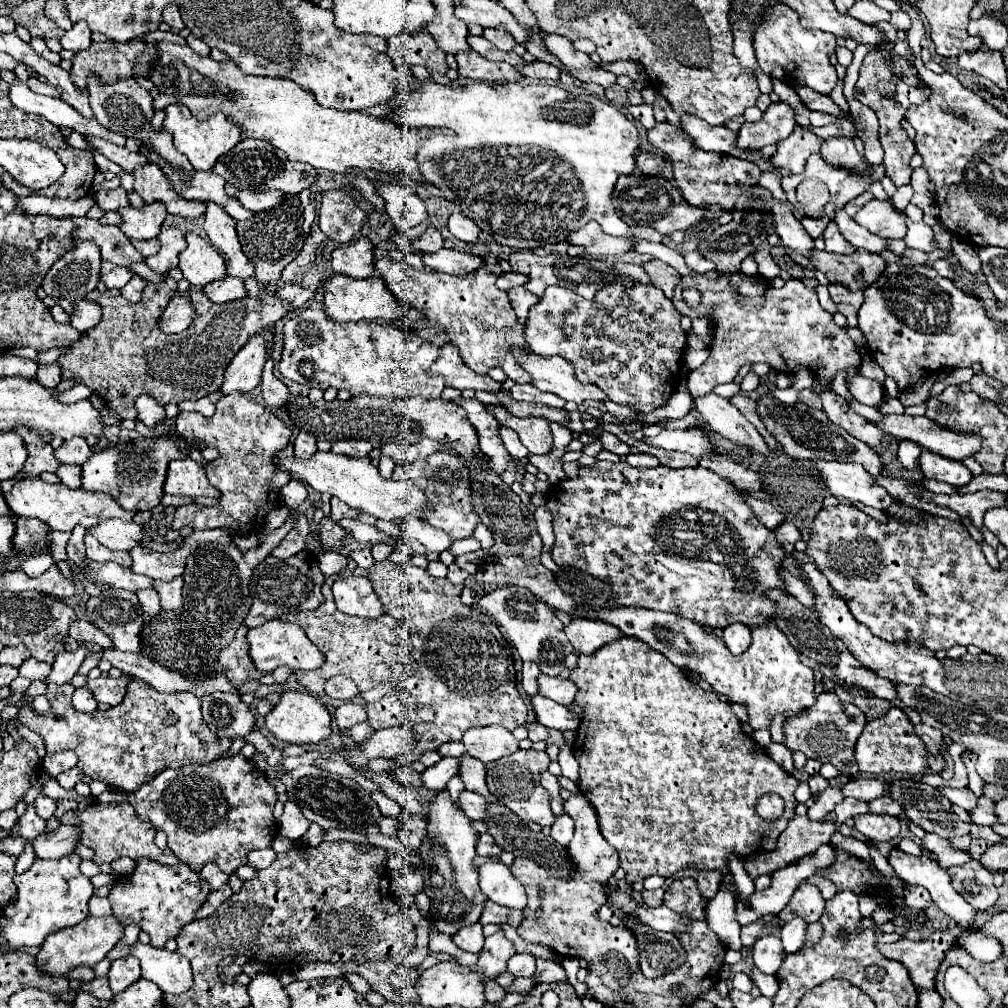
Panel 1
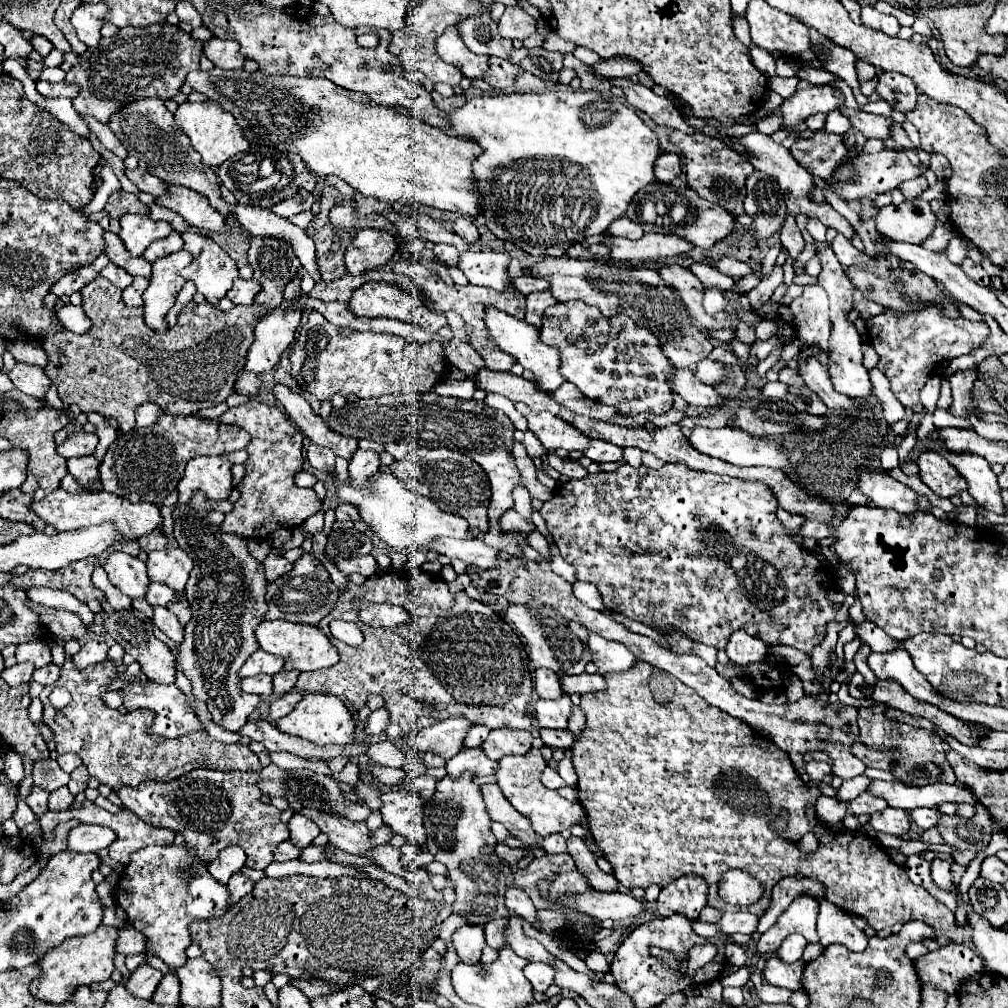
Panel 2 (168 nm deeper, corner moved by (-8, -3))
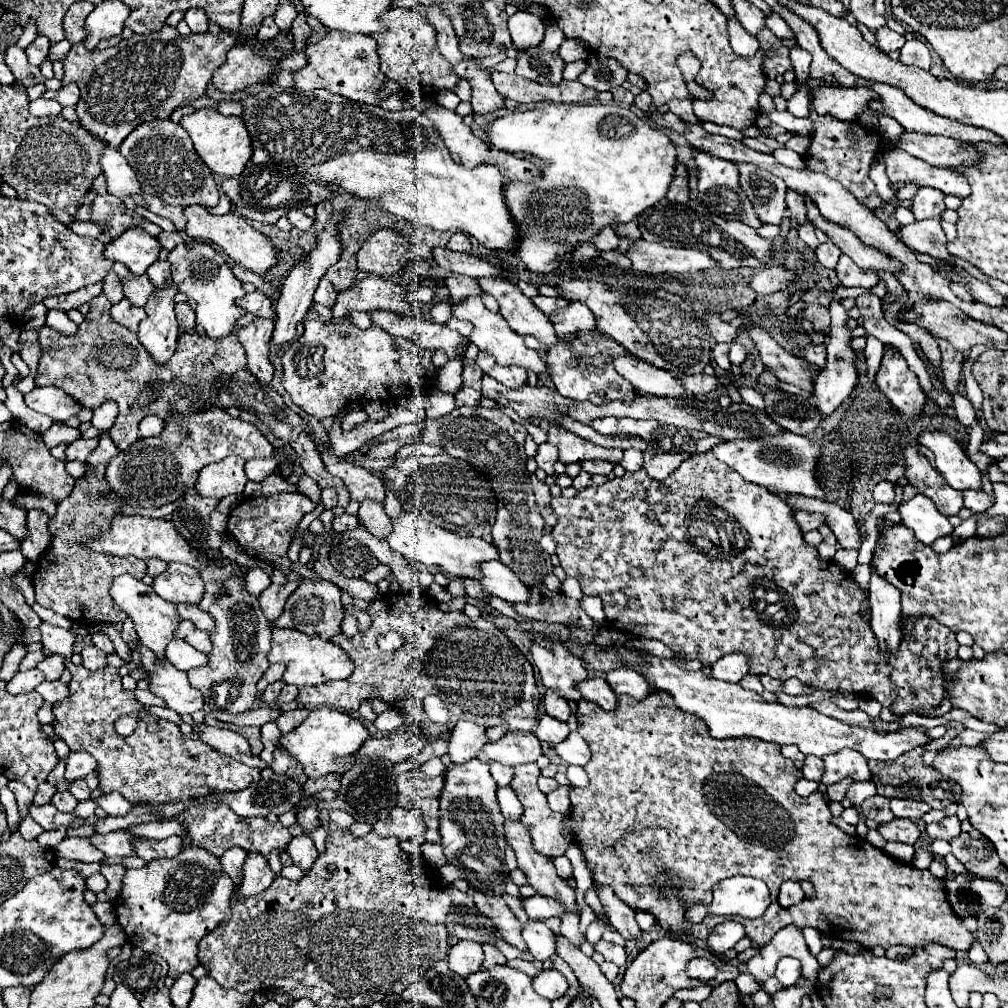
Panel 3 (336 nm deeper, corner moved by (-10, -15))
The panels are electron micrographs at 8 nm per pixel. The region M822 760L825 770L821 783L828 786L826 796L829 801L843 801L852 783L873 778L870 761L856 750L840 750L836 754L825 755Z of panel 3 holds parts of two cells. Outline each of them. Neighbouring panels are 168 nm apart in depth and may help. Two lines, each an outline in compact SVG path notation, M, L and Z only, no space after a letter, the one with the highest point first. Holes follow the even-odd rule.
M840 750L836 754L825 755L822 760L825 770L821 783L824 785L830 786L844 778L861 782L873 778L870 761L856 750Z
M844 778L842 781L838 781L827 787L828 792L826 793L827 800L829 801L843 801L845 799L845 793L848 792L850 785L854 783L855 780L851 778Z

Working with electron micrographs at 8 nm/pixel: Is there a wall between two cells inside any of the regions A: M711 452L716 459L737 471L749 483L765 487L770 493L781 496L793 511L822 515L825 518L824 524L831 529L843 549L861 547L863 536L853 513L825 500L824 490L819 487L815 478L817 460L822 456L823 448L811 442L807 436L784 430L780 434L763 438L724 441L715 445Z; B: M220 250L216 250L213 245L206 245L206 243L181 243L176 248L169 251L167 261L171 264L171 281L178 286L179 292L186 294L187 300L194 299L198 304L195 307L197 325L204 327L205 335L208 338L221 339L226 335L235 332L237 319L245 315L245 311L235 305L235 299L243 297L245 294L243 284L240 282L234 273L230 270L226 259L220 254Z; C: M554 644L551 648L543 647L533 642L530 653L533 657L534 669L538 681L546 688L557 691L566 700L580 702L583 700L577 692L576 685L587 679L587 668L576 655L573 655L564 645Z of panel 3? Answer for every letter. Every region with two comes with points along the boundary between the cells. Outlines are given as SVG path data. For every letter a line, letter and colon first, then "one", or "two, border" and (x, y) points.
A: two, border (781, 496), (784, 493), (795, 493), (824, 500)
B: one
C: one

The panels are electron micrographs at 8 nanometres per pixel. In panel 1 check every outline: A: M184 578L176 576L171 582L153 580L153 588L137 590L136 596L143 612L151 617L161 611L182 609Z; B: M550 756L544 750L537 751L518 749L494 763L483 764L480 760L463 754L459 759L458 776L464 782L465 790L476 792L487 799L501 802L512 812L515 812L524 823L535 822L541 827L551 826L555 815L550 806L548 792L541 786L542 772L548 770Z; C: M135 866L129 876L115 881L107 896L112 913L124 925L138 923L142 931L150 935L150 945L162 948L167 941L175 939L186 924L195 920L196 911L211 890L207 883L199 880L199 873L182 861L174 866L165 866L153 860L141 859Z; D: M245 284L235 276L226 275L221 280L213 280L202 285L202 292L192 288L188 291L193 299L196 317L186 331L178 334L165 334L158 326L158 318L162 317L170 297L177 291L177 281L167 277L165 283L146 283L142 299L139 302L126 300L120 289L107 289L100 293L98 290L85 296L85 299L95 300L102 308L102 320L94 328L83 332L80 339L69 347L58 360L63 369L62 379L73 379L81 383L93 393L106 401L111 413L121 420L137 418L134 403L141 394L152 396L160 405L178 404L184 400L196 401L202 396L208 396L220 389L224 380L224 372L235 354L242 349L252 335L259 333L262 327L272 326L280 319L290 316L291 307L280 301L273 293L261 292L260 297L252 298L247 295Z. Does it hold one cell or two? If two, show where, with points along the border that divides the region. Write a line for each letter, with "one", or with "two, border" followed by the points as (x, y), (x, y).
A: two, border (153, 586), (158, 595), (161, 610)
B: two, border (487, 765), (484, 778), (490, 797)
C: one
D: two, border (203, 290), (215, 303), (224, 303), (247, 295)

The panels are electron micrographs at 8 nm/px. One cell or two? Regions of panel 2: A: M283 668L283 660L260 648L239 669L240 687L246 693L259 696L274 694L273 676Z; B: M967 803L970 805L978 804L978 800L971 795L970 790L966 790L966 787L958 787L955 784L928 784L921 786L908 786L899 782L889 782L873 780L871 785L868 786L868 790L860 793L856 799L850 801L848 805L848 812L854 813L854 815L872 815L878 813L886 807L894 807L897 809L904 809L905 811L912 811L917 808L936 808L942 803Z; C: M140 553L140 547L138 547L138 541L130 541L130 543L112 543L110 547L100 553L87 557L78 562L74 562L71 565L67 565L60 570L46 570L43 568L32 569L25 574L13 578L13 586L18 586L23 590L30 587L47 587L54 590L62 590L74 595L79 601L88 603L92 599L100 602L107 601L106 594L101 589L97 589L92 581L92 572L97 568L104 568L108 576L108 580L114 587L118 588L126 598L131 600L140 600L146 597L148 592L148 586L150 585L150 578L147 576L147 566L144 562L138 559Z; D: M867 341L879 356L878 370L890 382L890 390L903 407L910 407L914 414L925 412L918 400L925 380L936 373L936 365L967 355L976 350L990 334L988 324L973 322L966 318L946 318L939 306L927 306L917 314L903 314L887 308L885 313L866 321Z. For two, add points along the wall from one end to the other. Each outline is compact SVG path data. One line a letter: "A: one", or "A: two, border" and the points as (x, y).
A: two, border (272, 676), (261, 673), (241, 678)
B: two, border (866, 790), (880, 796), (889, 805)
C: two, border (137, 557), (116, 550), (105, 559), (103, 567)
D: one

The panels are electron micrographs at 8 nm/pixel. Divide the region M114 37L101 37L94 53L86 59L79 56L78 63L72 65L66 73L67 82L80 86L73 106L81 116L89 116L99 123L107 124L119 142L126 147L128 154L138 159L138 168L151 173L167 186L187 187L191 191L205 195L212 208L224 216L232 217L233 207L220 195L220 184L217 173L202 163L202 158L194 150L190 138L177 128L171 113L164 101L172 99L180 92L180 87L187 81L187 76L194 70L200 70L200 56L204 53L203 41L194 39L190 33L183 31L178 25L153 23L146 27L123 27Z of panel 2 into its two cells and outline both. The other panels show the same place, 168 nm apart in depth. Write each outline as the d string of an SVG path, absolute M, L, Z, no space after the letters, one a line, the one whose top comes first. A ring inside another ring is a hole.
M166 20L163 23L153 23L146 27L123 27L114 37L101 37L94 53L86 59L79 56L78 63L72 65L66 73L67 82L80 86L78 96L73 100L73 106L81 116L89 116L99 123L107 124L117 111L133 101L147 98L159 98L163 101L172 99L180 92L180 87L187 81L187 76L194 70L200 70L200 56L204 53L203 41L194 39L190 33L183 31L178 25L171 25Z
M147 98L133 101L117 111L107 123L108 128L126 147L128 154L138 159L138 168L151 173L167 186L187 187L191 191L205 195L212 208L224 216L232 217L233 207L220 195L220 184L217 173L202 163L202 158L194 150L190 138L177 128L171 113L164 101L159 98Z

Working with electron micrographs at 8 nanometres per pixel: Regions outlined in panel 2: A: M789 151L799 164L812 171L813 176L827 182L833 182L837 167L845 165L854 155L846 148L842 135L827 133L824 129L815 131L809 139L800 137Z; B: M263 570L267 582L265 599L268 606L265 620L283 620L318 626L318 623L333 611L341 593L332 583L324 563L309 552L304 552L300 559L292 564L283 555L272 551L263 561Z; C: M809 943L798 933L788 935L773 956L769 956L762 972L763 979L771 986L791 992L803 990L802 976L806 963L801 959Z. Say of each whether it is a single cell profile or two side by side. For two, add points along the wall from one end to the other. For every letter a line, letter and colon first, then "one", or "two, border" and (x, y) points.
A: one
B: two, border (293, 564), (288, 573), (282, 574), (267, 584)
C: two, border (773, 957), (786, 963), (795, 962), (800, 957)

